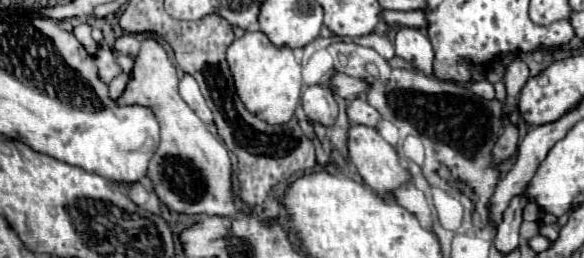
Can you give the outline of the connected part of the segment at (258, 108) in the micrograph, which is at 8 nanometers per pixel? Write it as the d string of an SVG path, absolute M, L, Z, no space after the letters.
M245 32L227 48L227 62L237 94L251 114L271 124L291 120L301 94L301 64L289 46L275 46L263 32Z

